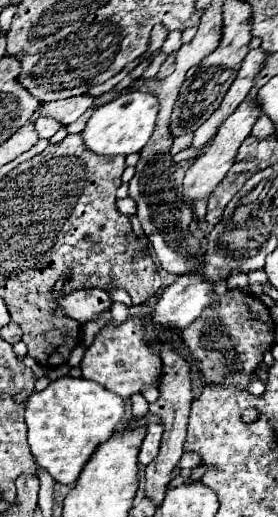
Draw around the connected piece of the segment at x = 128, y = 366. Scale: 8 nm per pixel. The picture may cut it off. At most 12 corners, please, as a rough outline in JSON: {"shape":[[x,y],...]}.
{"shape":[[140,317],[106,323],[84,351],[84,379],[122,399],[160,383]]}

